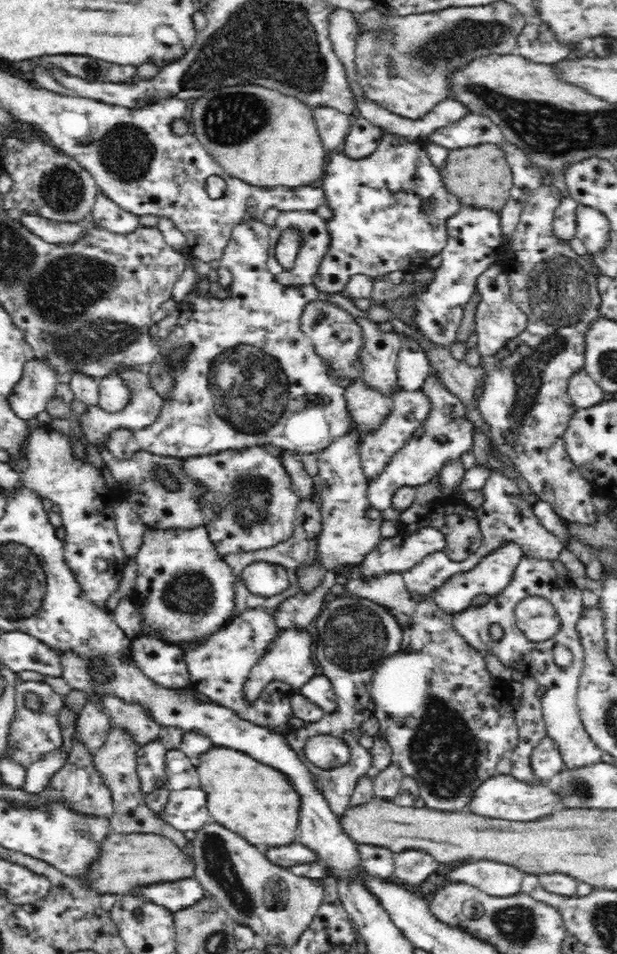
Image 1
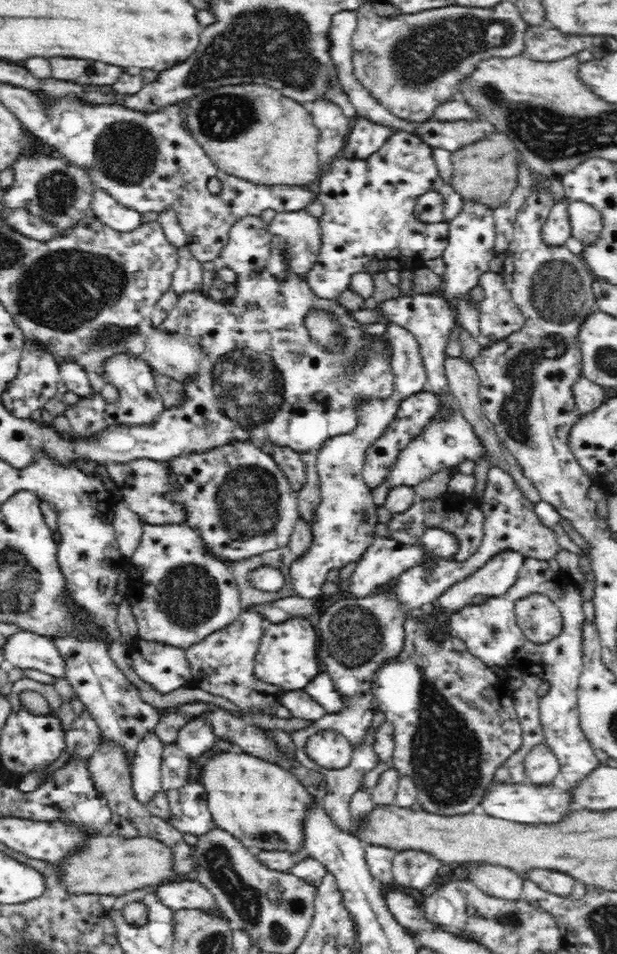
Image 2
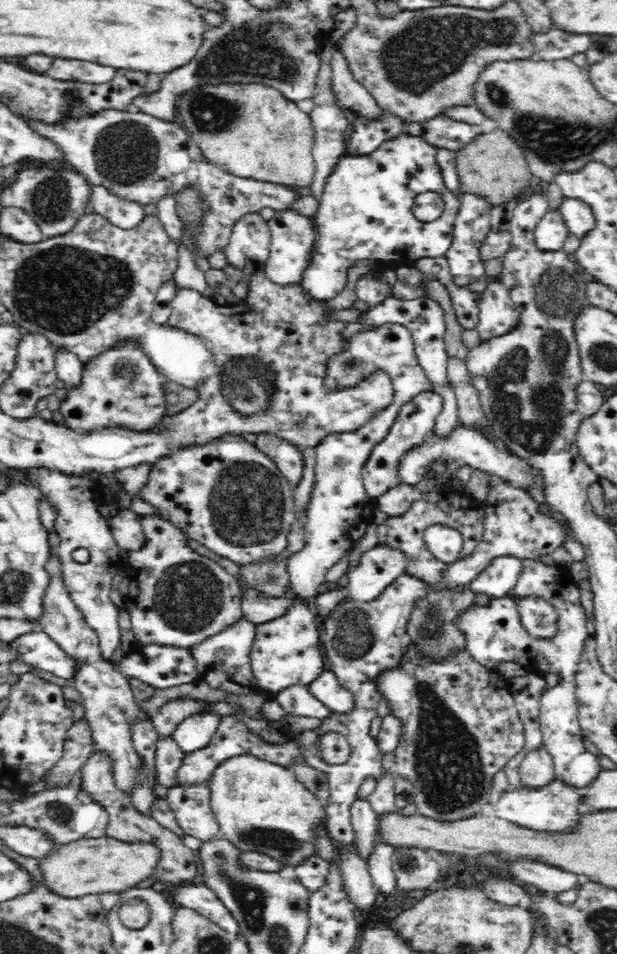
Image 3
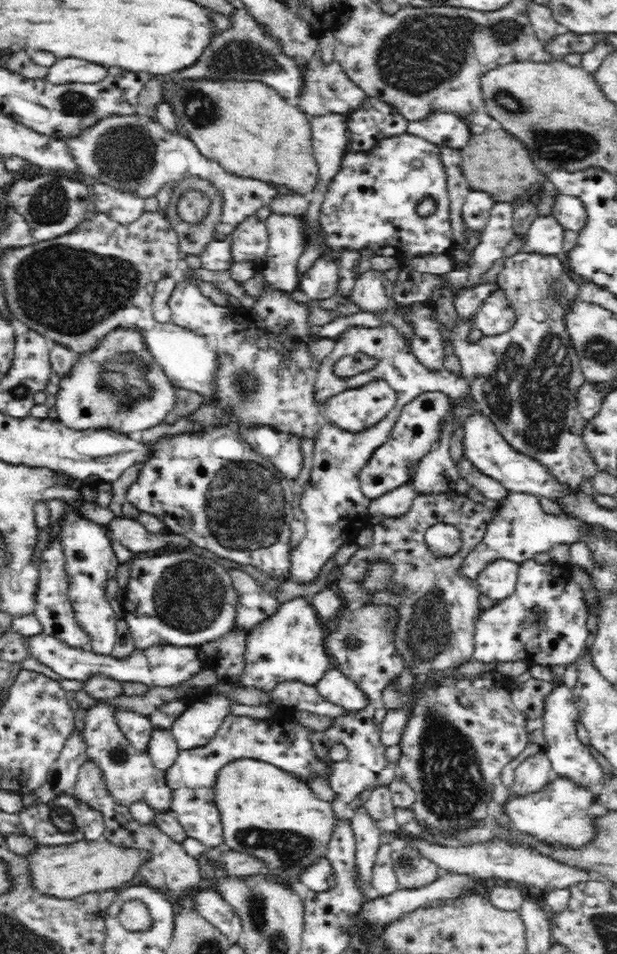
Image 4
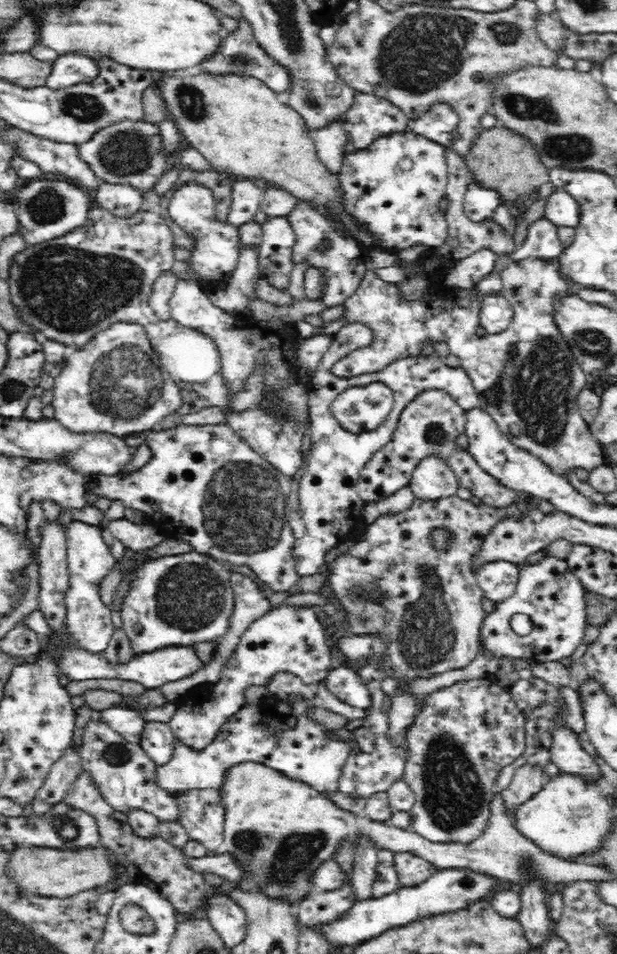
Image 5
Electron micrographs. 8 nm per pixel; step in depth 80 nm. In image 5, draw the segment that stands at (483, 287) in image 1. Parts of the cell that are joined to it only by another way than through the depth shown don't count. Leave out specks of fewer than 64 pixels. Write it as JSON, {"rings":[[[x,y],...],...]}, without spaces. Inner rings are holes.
{"rings":[[[502,292],[484,297],[479,304],[479,323],[489,335],[506,330],[513,316],[513,308]]]}

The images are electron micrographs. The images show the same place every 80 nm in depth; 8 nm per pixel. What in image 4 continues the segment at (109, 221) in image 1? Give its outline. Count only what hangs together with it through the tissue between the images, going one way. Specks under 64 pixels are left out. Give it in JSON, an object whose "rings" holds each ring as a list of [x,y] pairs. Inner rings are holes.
{"rings":[[[95,183],[92,188],[91,209],[107,214],[110,220],[128,226],[144,214],[144,200],[130,194],[120,192],[112,186]]]}

